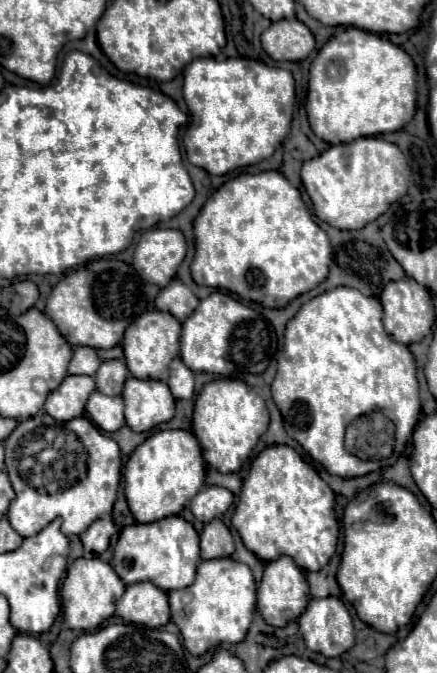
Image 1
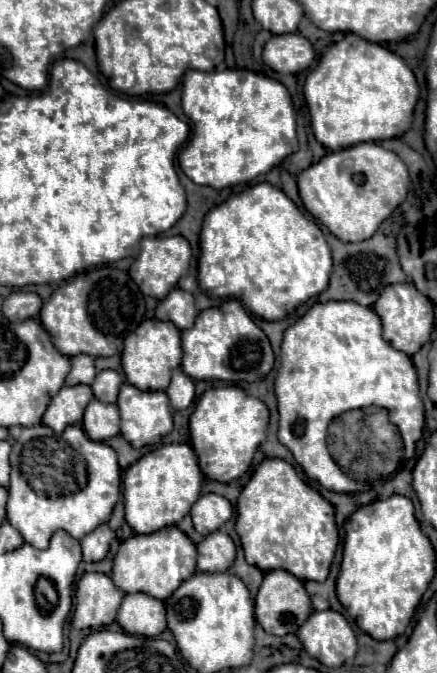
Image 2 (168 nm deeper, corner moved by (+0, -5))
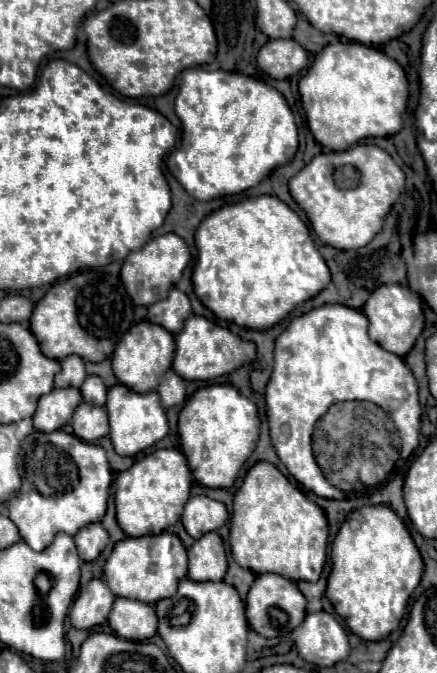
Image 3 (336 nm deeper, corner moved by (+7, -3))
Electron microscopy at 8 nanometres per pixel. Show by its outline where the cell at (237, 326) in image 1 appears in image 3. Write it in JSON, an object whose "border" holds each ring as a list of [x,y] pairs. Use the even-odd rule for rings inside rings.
{"border":[[[190,316],[182,332],[178,332],[174,338],[176,338],[176,352],[172,370],[178,372],[178,376],[182,376],[184,380],[212,380],[222,374],[230,374],[232,370],[244,366],[256,356],[256,346],[252,342],[244,342],[228,328],[222,328],[202,316]]]}

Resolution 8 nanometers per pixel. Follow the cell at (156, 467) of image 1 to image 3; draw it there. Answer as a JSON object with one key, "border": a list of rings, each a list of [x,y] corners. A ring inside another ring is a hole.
{"border":[[[156,450],[142,460],[138,460],[126,472],[120,472],[116,478],[116,520],[126,536],[146,536],[158,534],[174,526],[180,516],[186,500],[190,498],[192,474],[186,464],[186,458],[180,450]]]}

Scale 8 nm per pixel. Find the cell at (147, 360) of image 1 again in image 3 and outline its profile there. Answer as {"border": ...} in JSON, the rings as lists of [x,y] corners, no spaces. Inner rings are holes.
{"border":[[[142,320],[134,324],[126,336],[116,344],[116,350],[112,354],[112,370],[120,384],[126,384],[134,392],[152,392],[158,388],[158,382],[162,374],[172,366],[175,352],[174,335],[166,332],[166,328],[158,324],[150,324],[148,320]]]}

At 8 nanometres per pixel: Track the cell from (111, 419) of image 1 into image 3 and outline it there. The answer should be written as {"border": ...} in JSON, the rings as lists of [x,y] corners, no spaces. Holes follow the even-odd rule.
{"border":[[[82,402],[72,416],[72,428],[74,428],[74,434],[86,442],[96,442],[108,436],[106,410],[100,406],[90,406]]]}

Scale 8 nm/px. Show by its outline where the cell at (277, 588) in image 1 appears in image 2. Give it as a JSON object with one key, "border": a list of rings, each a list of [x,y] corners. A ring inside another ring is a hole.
{"border":[[[271,570],[265,574],[263,584],[255,598],[255,618],[265,628],[265,632],[275,636],[297,632],[301,622],[305,622],[309,614],[311,614],[311,600],[299,578],[295,578],[287,570]]]}

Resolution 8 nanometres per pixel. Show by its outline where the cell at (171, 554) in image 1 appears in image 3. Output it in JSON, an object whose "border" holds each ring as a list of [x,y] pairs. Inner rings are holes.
{"border":[[[162,532],[156,536],[120,540],[104,564],[104,582],[114,592],[114,596],[156,604],[166,596],[174,596],[178,580],[186,578],[186,570],[188,570],[186,548],[182,546],[180,538],[176,534]]]}

